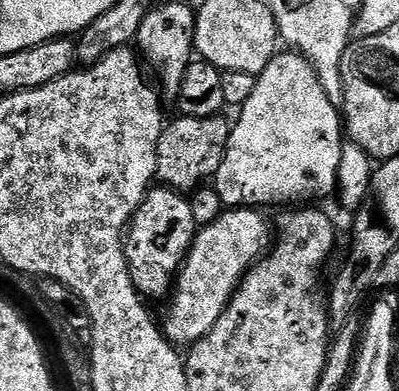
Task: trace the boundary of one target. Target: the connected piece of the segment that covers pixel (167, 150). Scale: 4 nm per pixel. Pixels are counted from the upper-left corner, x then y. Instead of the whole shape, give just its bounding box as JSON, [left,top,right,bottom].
[157,115,230,191]

